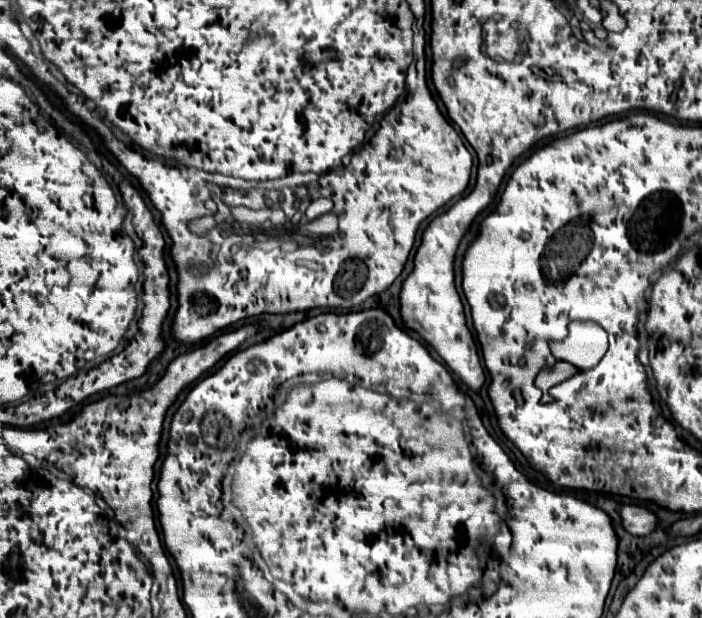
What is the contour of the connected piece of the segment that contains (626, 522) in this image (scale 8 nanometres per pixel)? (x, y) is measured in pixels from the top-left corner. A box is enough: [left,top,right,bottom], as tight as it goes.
[622,505,658,535]

